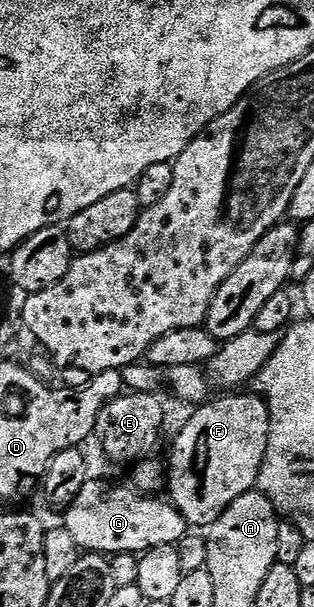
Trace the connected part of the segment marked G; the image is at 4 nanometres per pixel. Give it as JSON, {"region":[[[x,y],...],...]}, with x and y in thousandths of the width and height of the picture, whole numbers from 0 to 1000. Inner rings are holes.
{"region":[[[306,787],[283,789],[274,801],[261,801],[261,814],[248,814],[248,820],[236,820],[229,830],[213,832],[210,842],[217,843],[197,857],[201,868],[217,870],[229,880],[236,880],[236,890],[248,893],[248,900],[271,911],[280,913],[366,913],[373,909],[430,909],[436,913],[455,911],[462,904],[500,903],[503,900],[529,900],[532,896],[561,900],[570,898],[573,888],[586,883],[602,881],[605,865],[599,855],[583,850],[564,839],[561,832],[538,827],[532,822],[497,824],[510,820],[484,820],[471,832],[459,837],[459,824],[465,824],[462,812],[449,811],[443,804],[430,801],[411,801],[404,804],[395,797],[357,797],[344,799],[331,791],[306,791]]]}

